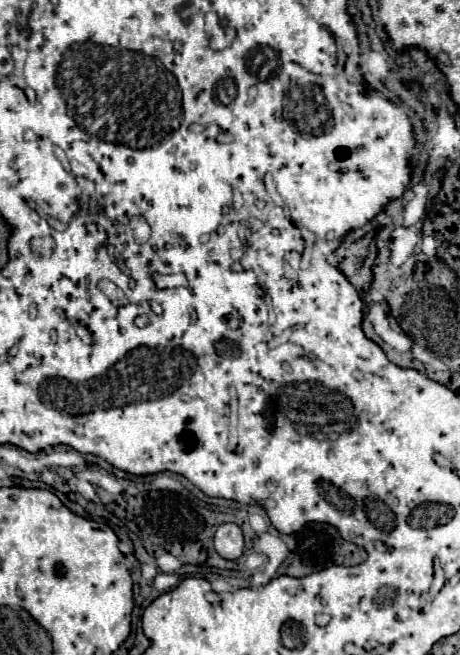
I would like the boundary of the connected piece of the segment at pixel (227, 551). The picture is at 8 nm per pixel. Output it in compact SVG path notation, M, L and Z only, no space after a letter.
M224 523L214 533L214 547L224 559L238 559L244 551L244 537L238 525Z

